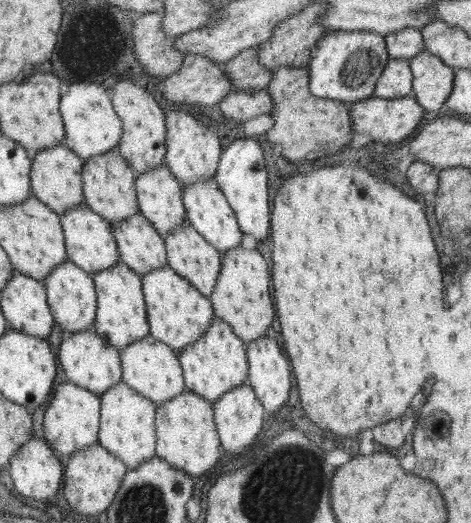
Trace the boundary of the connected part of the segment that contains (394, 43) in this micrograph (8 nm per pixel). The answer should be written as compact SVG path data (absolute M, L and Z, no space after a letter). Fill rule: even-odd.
M406 27L397 33L390 33L385 37L385 49L390 59L411 59L422 53L425 48L424 39L419 29Z

